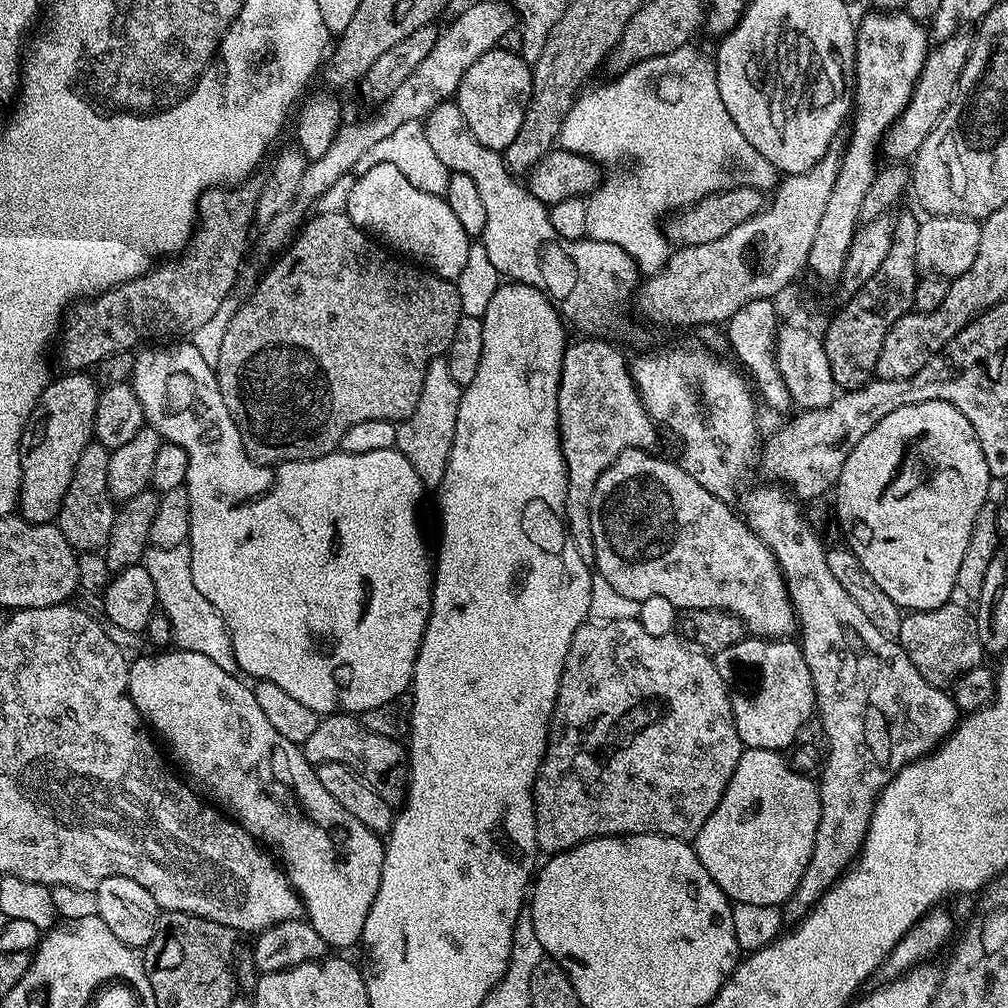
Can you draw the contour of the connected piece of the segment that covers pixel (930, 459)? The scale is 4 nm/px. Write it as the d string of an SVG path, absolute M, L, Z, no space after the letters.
M935 400L934 402L918 402L910 406L902 406L894 410L894 414L886 414L854 450L846 458L846 462L840 471L840 477L834 485L834 497L836 496L836 520L840 523L840 532L844 535L843 543L862 562L866 574L874 578L874 583L880 587L892 599L892 601L908 612L925 612L941 608L943 604L949 603L956 592L956 579L958 578L958 565L962 563L962 554L966 554L966 542L970 542L970 530L974 530L974 522L978 518L978 510L982 510L984 504L989 503L988 483L993 483L994 477L986 466L986 458L982 454L982 446L974 434L974 426L950 402Z

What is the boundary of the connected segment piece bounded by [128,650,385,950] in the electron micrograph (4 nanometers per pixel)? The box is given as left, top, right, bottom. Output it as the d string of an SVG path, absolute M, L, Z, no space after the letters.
M164 650L152 655L156 656L139 656L128 666L128 693L144 717L145 725L172 747L177 762L188 771L187 779L209 801L228 804L227 811L241 828L261 845L272 844L271 855L282 865L288 881L301 898L307 919L327 947L332 950L352 948L355 944L357 947L364 934L366 914L370 914L370 906L382 882L385 841L362 826L354 814L347 812L322 787L315 767L304 757L303 747L282 738L282 734L270 726L270 718L266 718L262 706L258 706L255 691L249 685L247 688L239 675L222 670L222 666L210 662L203 654Z

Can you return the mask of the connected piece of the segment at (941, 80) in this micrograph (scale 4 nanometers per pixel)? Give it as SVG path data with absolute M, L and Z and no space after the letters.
M957 34L939 41L929 51L906 110L902 110L902 114L884 138L882 152L883 155L889 156L889 161L904 162L915 157L922 142L926 142L926 138L934 130L936 123L944 117L944 111L948 109L953 96L956 95L956 84L960 81L971 49L972 40L964 37L964 34Z

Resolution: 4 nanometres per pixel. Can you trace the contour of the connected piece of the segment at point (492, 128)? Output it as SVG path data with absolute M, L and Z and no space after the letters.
M497 46L482 54L482 58L478 58L478 62L466 70L454 103L462 110L462 118L466 118L466 126L470 126L474 138L478 138L482 146L490 146L495 152L503 153L514 142L522 126L531 86L529 61L519 51L507 52L504 46Z

